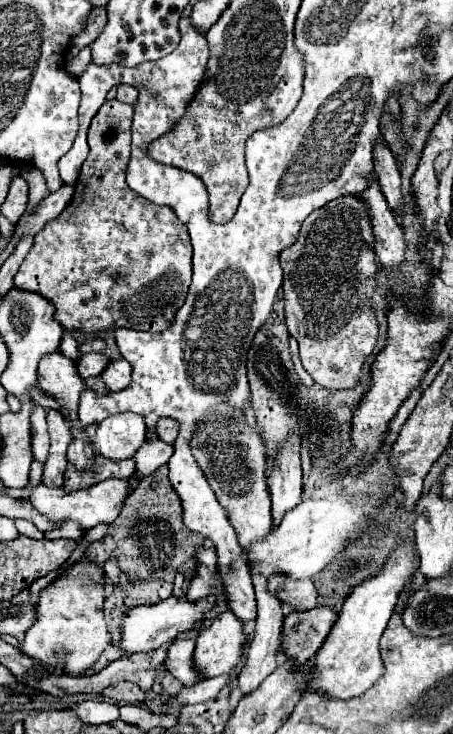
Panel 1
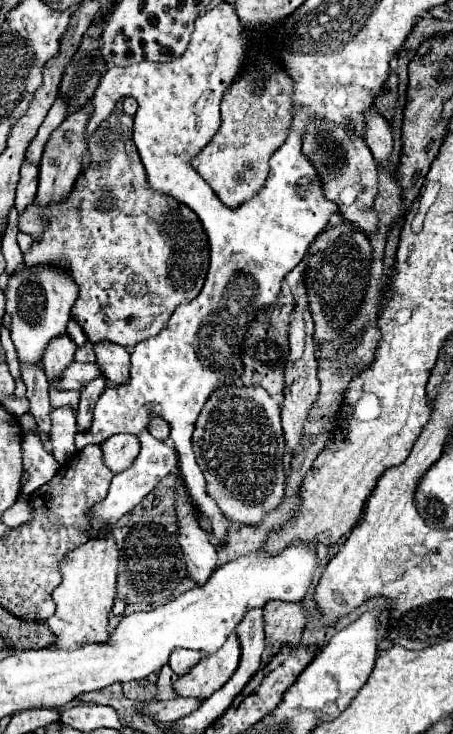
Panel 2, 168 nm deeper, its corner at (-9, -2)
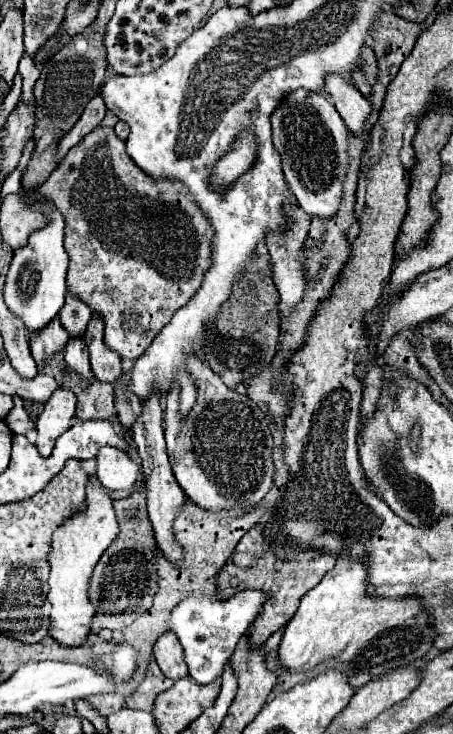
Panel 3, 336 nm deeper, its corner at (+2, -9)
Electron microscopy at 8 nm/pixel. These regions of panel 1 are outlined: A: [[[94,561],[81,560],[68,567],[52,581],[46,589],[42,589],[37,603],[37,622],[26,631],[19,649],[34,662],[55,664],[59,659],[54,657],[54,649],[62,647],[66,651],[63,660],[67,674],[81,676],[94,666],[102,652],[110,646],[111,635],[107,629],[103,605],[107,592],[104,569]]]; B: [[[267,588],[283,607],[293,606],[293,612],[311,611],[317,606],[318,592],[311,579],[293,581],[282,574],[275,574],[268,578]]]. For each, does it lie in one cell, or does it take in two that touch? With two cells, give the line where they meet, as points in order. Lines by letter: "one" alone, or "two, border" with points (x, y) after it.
A: one
B: one

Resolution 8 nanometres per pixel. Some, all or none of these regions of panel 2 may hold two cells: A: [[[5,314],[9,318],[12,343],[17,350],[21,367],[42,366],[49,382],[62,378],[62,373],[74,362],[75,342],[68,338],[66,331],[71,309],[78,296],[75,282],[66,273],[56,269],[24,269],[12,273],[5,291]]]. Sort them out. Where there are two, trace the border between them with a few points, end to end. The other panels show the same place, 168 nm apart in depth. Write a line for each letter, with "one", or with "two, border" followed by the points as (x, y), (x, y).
A: two, border (65, 334), (55, 337), (45, 347), (41, 364)

